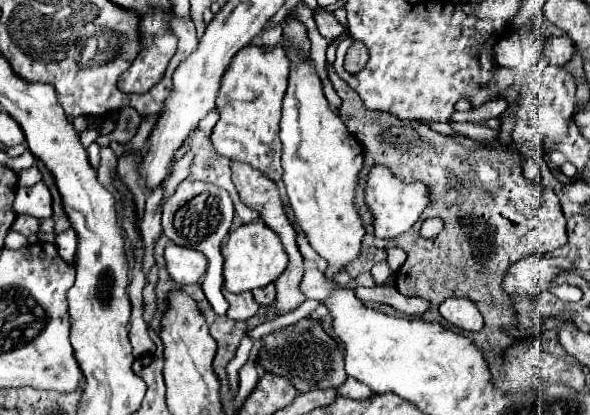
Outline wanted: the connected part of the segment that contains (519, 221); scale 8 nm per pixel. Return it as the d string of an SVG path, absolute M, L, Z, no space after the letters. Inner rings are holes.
M327 68L327 76L343 102L339 114L345 126L363 146L365 174L379 162L389 166L403 182L421 182L429 190L429 204L413 228L393 239L365 234L363 246L377 246L384 250L397 246L409 254L397 272L397 286L403 296L419 296L429 302L429 308L419 316L423 320L433 320L445 324L445 328L453 332L465 334L465 330L457 326L453 328L437 308L445 298L461 296L473 300L485 318L485 326L481 332L467 332L467 336L485 352L495 384L503 392L527 392L529 388L535 388L545 372L555 372L555 356L503 332L505 328L517 328L519 324L515 304L503 290L503 278L509 266L517 260L531 254L547 254L567 244L565 216L559 197L555 192L545 192L547 188L525 180L521 164L527 156L509 152L507 148L465 148L451 136L439 134L423 122L397 120L387 112L373 112L365 108L357 92L353 92L333 68ZM477 164L493 168L499 174L497 180L479 180L475 170ZM433 216L443 218L447 232L425 240L419 236L419 228L423 220Z

